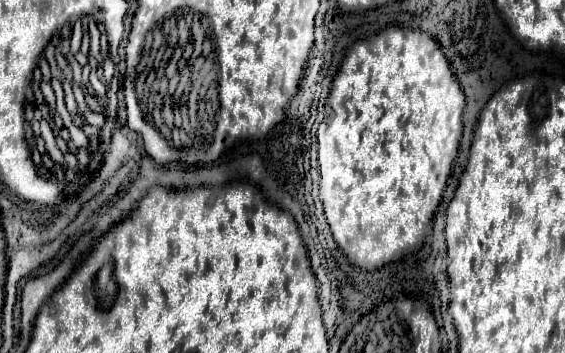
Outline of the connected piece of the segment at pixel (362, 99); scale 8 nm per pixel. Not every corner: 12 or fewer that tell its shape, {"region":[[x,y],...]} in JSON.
{"region":[[358,40],[319,127],[347,261],[423,247],[463,133],[439,43]]}

